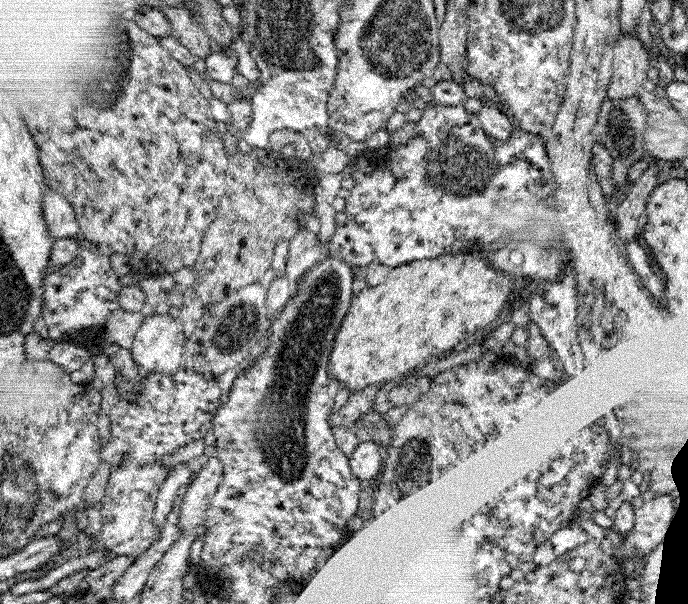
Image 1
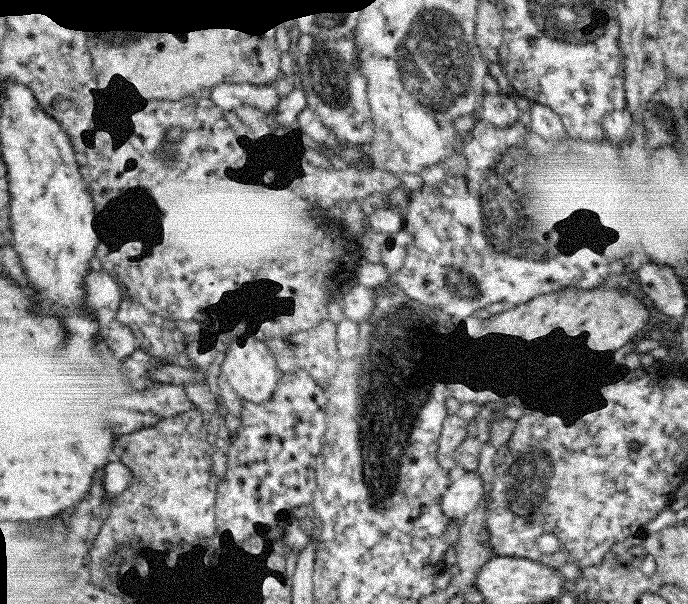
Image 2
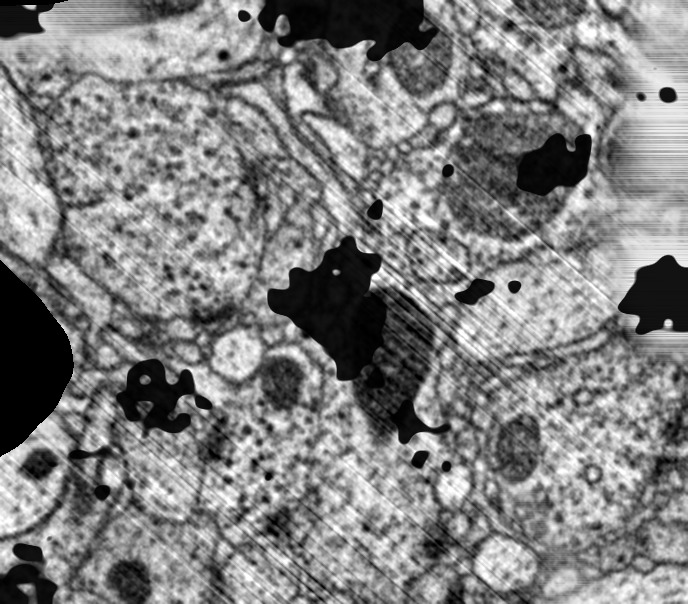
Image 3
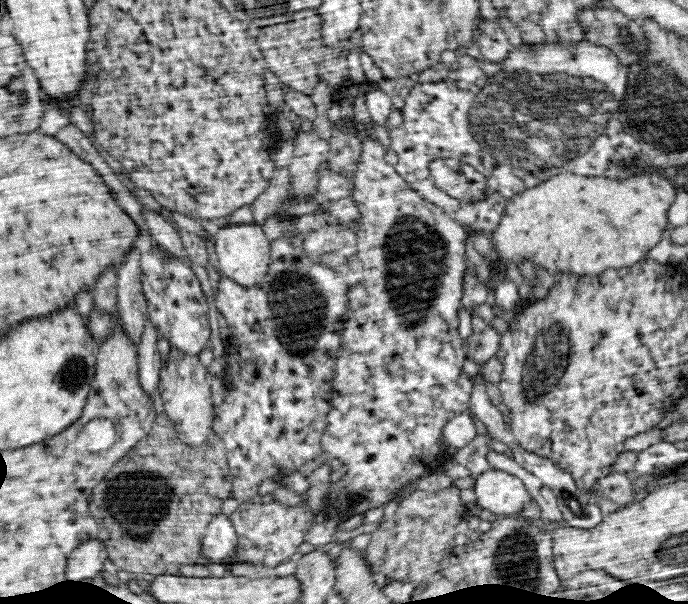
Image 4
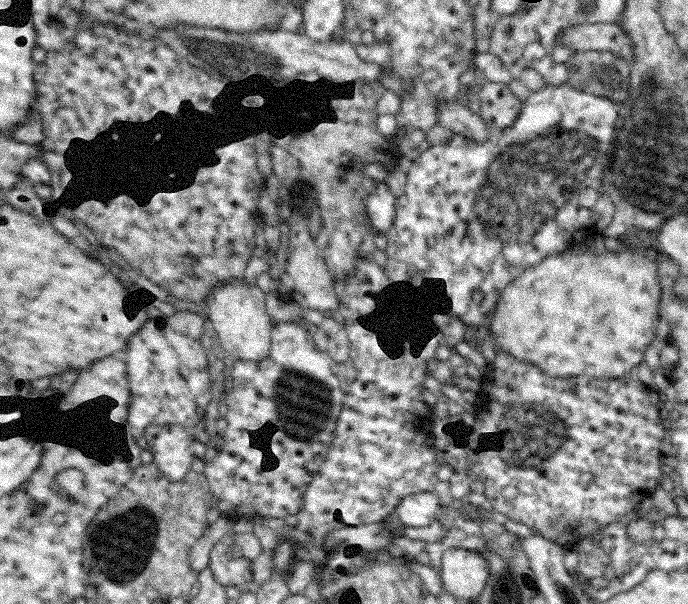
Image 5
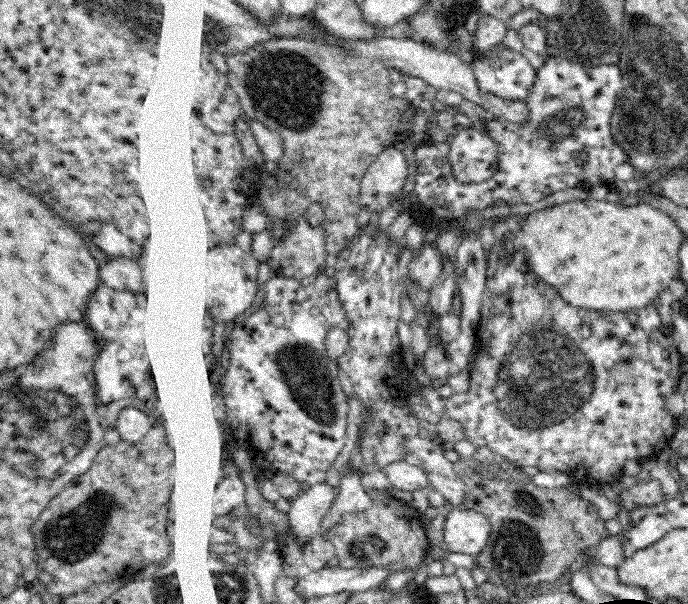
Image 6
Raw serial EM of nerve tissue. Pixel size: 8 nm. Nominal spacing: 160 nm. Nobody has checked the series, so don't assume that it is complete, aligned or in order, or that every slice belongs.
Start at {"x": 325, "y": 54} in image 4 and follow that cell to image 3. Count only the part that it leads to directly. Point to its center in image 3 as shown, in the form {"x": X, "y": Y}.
{"x": 265, "y": 138}

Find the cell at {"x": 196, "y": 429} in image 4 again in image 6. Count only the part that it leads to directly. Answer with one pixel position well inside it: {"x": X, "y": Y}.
{"x": 133, "y": 426}

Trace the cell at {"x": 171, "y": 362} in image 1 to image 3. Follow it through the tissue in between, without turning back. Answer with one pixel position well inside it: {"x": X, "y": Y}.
{"x": 237, "y": 356}

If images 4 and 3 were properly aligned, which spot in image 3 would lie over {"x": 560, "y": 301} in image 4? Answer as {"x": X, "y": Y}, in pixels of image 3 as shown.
{"x": 535, "y": 366}

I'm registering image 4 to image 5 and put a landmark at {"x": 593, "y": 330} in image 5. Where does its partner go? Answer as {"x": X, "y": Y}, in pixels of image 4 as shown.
{"x": 620, "y": 221}

